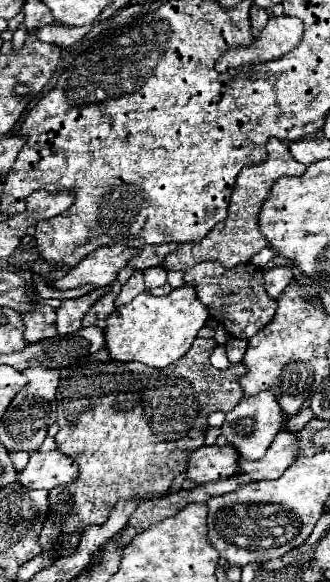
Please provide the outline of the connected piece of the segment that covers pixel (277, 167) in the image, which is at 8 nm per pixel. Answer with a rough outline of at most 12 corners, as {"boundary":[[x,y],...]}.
{"boundary":[[287,143],[239,173],[229,217],[199,245],[165,257],[167,271],[201,261],[235,267],[269,245],[257,225],[279,177],[303,175]]}

